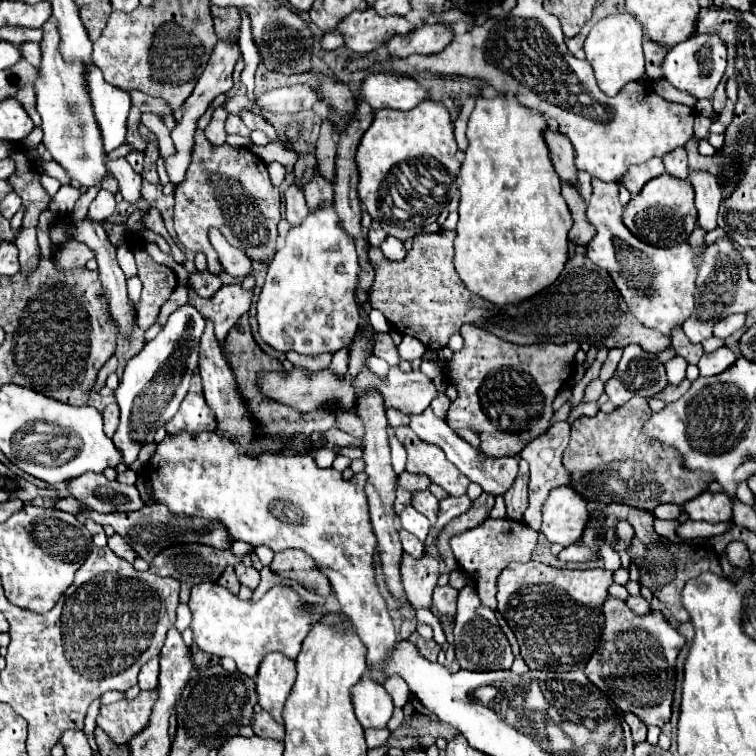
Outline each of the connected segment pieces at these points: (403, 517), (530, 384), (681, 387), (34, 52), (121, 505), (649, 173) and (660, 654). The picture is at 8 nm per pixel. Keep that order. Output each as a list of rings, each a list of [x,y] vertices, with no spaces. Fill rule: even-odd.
[[[406,506],[404,512],[400,514],[400,524],[402,528],[406,528],[408,532],[412,532],[416,538],[420,538],[422,542],[426,540],[428,536],[428,528],[430,528],[430,522],[424,514],[420,514],[416,508],[412,506]]]
[[[464,324],[460,334],[464,338],[464,348],[442,364],[446,382],[458,392],[458,398],[448,410],[448,426],[478,428],[482,440],[480,450],[486,456],[512,456],[520,452],[526,442],[548,432],[548,422],[554,414],[552,400],[564,384],[562,374],[566,372],[566,382],[572,376],[574,356],[580,344],[550,342],[518,346],[472,324]]]
[[[682,380],[678,386],[672,386],[672,384],[668,384],[656,398],[660,398],[660,400],[666,400],[666,402],[672,402],[672,400],[678,400],[686,390],[690,388],[690,382],[688,380]]]
[[[24,42],[20,44],[20,54],[22,58],[26,58],[34,68],[38,68],[40,64],[40,46],[36,42]]]
[[[84,472],[82,476],[68,480],[68,488],[76,500],[102,514],[132,512],[144,506],[136,486],[126,486],[118,480],[110,482],[104,474],[96,472]]]
[[[652,158],[648,162],[644,162],[644,164],[638,164],[638,166],[628,168],[628,172],[620,178],[620,184],[626,186],[632,196],[636,196],[648,180],[652,180],[652,178],[664,174],[664,172],[666,170],[664,170],[662,160],[660,158]]]
[[[608,596],[604,606],[604,626],[596,652],[590,656],[584,674],[598,686],[622,712],[632,712],[642,724],[664,726],[672,714],[676,658],[686,638],[664,618],[662,612],[634,614],[624,600]]]

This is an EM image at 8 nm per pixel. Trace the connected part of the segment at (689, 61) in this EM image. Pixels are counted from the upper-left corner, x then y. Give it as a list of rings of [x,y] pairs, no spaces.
[[[696,34],[690,36],[686,42],[668,50],[666,60],[662,64],[664,78],[676,86],[678,90],[692,92],[698,100],[712,98],[718,82],[722,80],[726,70],[726,46],[718,34]]]

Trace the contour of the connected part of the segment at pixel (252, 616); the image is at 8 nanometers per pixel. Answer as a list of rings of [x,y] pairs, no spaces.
[[[202,582],[192,586],[188,608],[192,612],[190,630],[194,644],[208,654],[220,658],[232,658],[238,670],[246,676],[256,676],[258,666],[266,652],[280,652],[288,658],[296,658],[306,634],[310,632],[312,618],[306,612],[298,612],[300,596],[290,586],[270,588],[258,602],[238,600],[224,586],[214,582]]]

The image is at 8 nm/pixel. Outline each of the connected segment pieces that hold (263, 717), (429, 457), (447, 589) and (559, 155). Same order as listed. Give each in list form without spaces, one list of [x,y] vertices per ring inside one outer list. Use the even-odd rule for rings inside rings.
[[[258,712],[254,714],[252,720],[252,730],[260,738],[272,738],[272,740],[284,740],[284,728],[278,726],[268,712]]]
[[[408,426],[396,428],[396,438],[408,452],[406,470],[426,474],[434,484],[442,486],[452,496],[464,496],[470,480],[444,456],[440,448],[420,440]]]
[[[450,584],[446,586],[436,586],[432,594],[432,604],[430,612],[442,622],[444,618],[456,618],[456,600],[458,600],[458,590],[454,590]]]
[[[548,126],[544,128],[544,140],[548,144],[548,152],[550,152],[550,160],[558,172],[558,176],[562,180],[568,182],[576,182],[578,170],[574,166],[574,152],[572,152],[572,144],[568,140],[568,136],[564,136],[562,132],[554,132]]]

